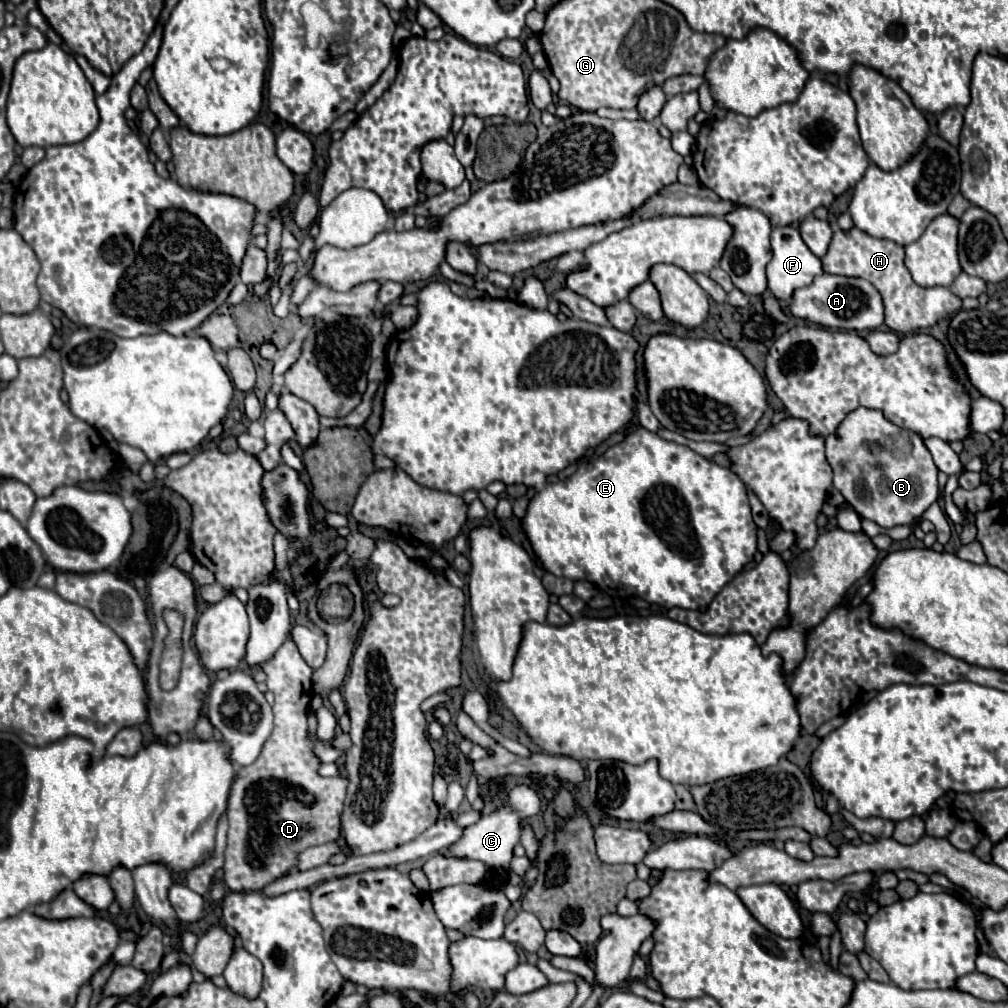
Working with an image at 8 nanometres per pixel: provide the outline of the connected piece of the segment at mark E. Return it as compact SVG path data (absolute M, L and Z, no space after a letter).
M646 428L628 434L598 460L580 464L564 482L538 492L522 520L544 568L560 578L588 580L606 594L638 596L664 608L696 610L712 598L756 554L756 524L744 482L724 466L696 454L688 446L668 442Z

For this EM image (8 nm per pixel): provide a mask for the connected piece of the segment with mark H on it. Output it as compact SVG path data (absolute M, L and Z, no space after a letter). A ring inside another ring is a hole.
M838 228L834 232L830 248L826 256L822 258L822 268L828 274L856 276L856 278L864 278L872 282L884 300L886 326L892 332L910 334L914 330L938 324L940 320L948 320L958 310L962 310L962 300L956 294L952 294L950 288L944 288L944 286L924 288L912 280L910 270L904 266L904 246L902 244L868 236L866 232L858 228L850 228L850 230ZM904 306L906 306L906 316L904 316Z

